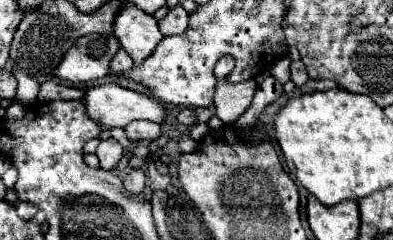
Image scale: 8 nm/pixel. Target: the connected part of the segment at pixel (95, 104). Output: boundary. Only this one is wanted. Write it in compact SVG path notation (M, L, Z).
M118 84L90 86L84 94L86 114L104 128L124 128L132 120L162 122L166 116L164 106L140 92L122 88Z

